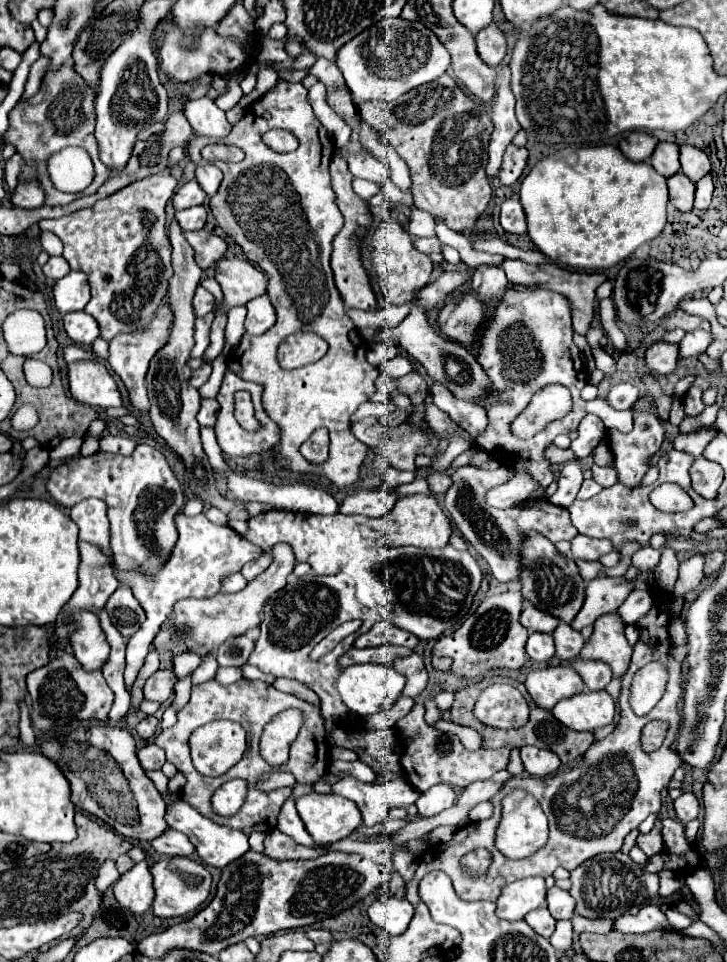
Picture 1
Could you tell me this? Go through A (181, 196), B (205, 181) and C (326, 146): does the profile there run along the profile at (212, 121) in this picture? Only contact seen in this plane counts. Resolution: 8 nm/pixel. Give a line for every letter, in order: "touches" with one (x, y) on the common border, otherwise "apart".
A: apart
B: apart
C: touches (226, 135)

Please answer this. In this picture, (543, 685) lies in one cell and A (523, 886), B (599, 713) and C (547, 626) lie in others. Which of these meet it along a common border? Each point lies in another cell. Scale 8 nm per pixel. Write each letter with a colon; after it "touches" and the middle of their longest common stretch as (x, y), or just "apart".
A: apart
B: touches (568, 697)
C: apart

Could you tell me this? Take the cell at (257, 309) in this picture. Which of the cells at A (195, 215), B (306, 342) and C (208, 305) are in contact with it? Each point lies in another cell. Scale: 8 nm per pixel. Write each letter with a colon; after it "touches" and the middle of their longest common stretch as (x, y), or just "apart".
A: apart
B: apart
C: apart

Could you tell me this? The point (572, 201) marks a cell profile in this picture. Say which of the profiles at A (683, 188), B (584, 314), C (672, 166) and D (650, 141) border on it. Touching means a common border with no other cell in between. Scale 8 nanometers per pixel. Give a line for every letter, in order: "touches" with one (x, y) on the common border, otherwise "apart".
A: touches (667, 189)
B: touches (574, 270)
C: touches (656, 170)
D: touches (629, 158)

